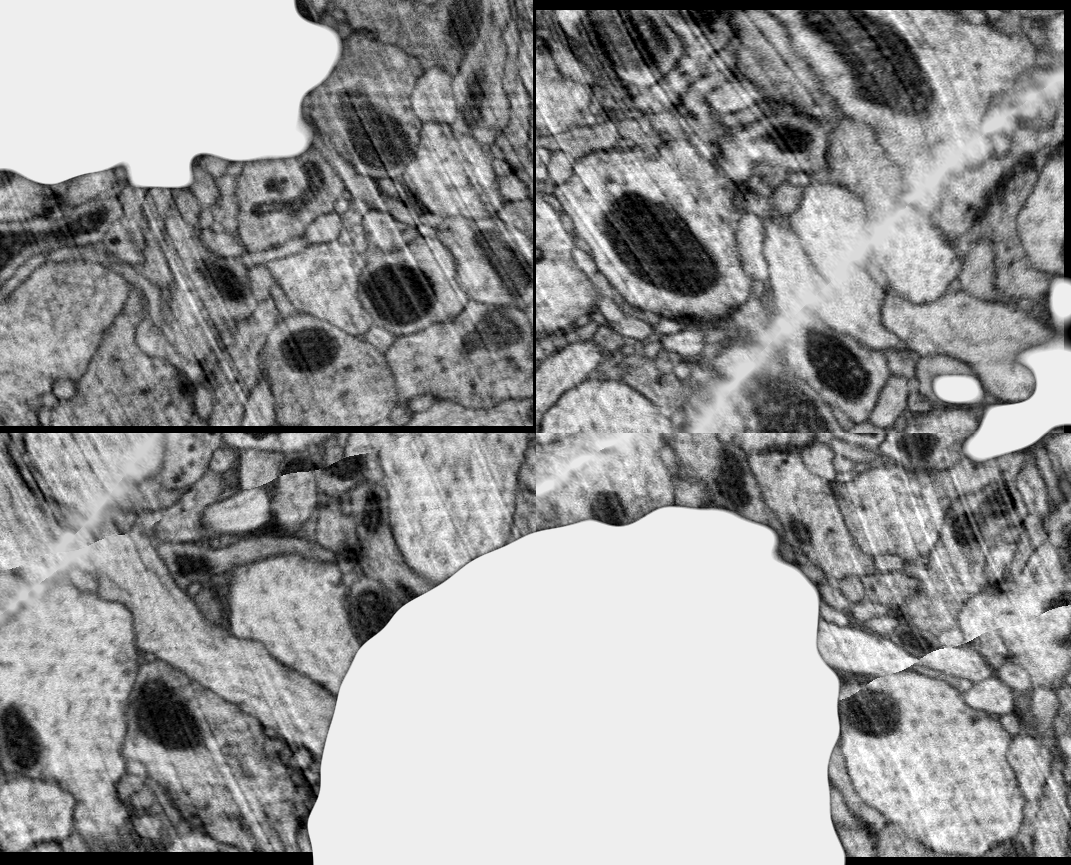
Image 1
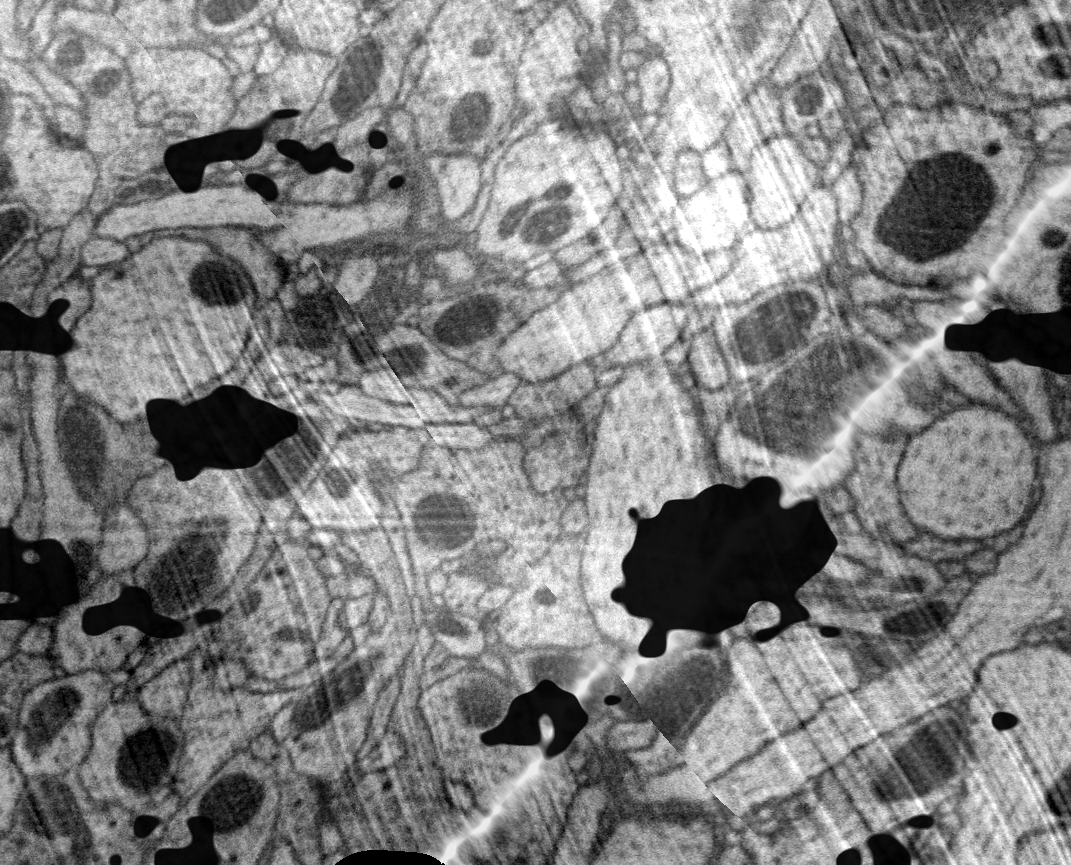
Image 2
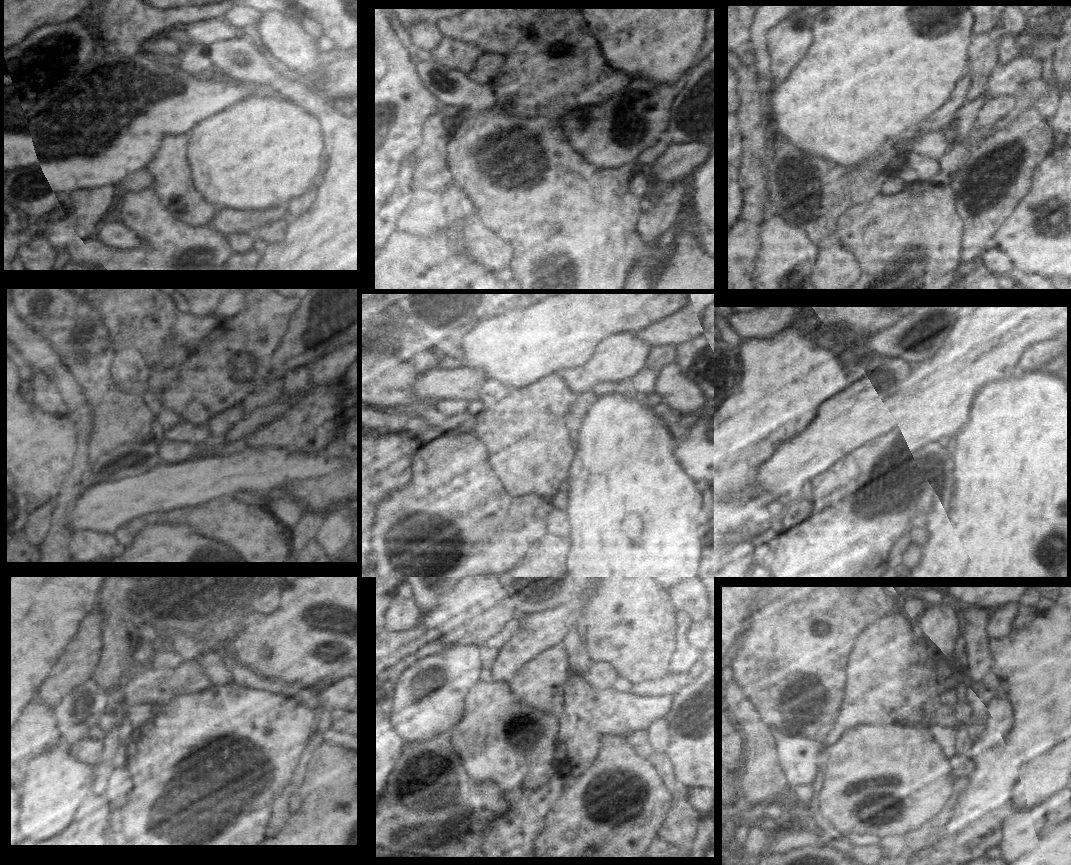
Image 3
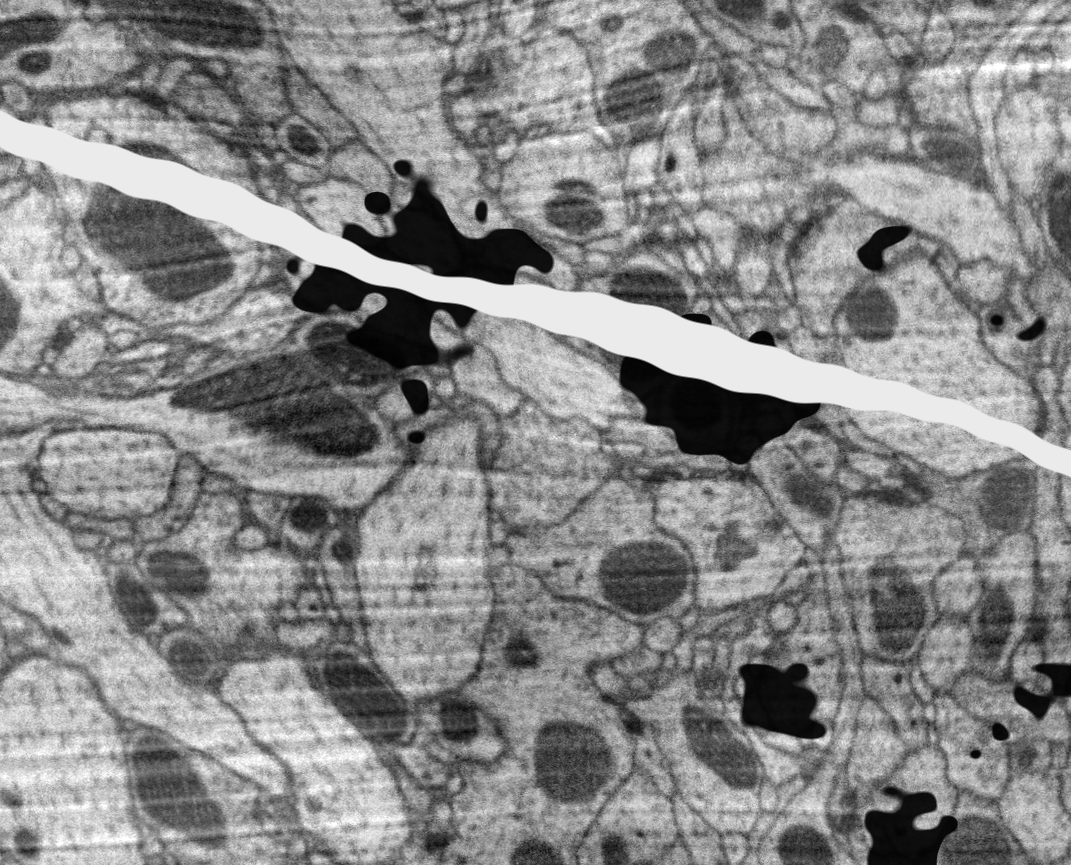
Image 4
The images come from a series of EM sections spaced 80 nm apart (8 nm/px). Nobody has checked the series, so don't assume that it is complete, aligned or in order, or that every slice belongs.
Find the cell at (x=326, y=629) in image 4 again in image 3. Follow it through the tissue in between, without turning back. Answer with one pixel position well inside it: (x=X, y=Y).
(x=763, y=323)

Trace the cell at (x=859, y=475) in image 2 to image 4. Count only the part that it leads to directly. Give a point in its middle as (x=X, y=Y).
(x=189, y=477)

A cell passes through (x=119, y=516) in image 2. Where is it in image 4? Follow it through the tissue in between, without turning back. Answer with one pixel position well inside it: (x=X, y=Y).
(x=957, y=590)

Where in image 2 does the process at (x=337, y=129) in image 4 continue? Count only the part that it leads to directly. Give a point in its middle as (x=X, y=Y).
(x=807, y=53)

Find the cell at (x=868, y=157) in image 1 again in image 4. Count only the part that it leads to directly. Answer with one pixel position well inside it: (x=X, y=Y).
(x=358, y=165)

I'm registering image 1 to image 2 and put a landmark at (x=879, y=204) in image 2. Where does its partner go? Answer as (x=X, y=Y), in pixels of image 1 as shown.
(x=723, y=249)

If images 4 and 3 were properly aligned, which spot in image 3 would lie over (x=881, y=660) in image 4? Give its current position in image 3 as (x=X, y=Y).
(x=547, y=613)

